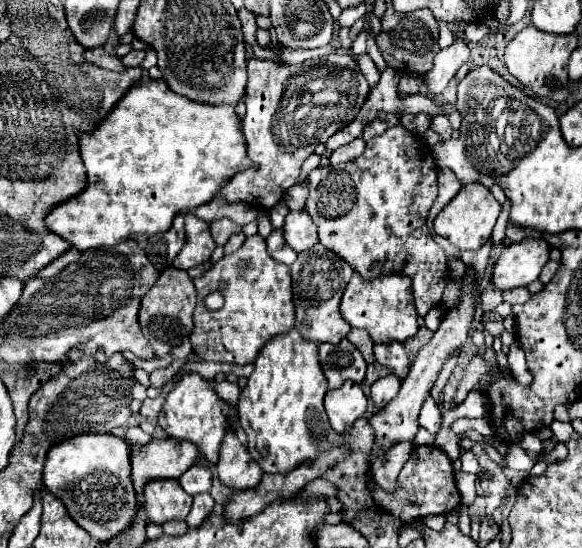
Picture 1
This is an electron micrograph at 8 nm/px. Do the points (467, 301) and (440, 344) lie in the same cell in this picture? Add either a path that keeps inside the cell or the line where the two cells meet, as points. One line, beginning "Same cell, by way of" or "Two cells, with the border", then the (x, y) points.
Same cell, by way of (448, 340)

